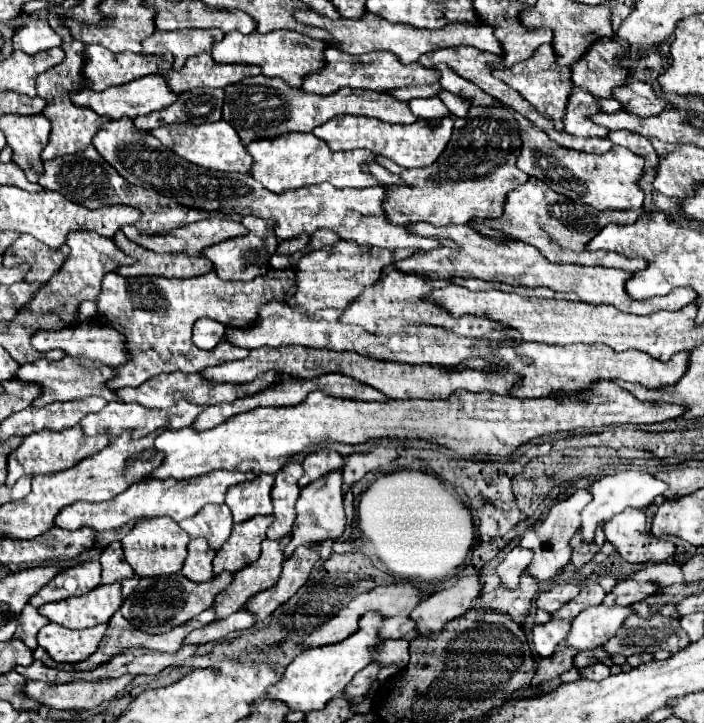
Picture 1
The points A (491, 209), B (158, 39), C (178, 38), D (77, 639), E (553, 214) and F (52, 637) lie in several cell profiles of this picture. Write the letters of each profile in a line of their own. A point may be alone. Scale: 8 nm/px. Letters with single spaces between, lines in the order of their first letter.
A
B C
D F
E

